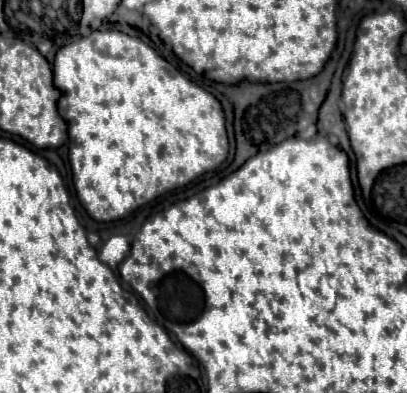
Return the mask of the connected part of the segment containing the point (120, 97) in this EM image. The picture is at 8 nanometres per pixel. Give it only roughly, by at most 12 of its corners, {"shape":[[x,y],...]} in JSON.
{"shape":[[139,38],[53,60],[97,222],[227,158],[219,100]]}

